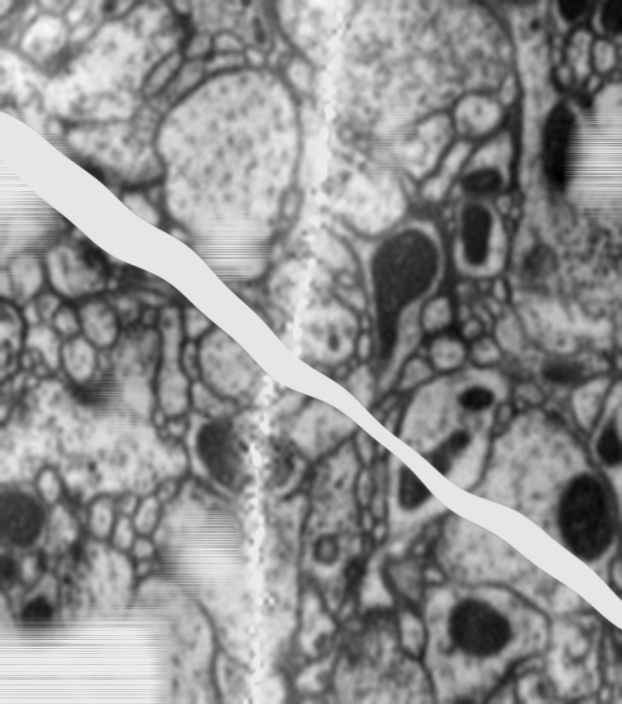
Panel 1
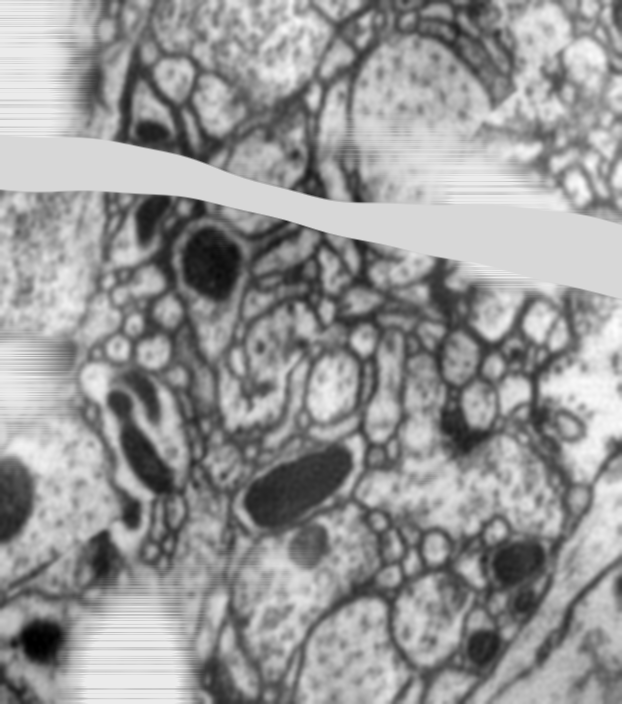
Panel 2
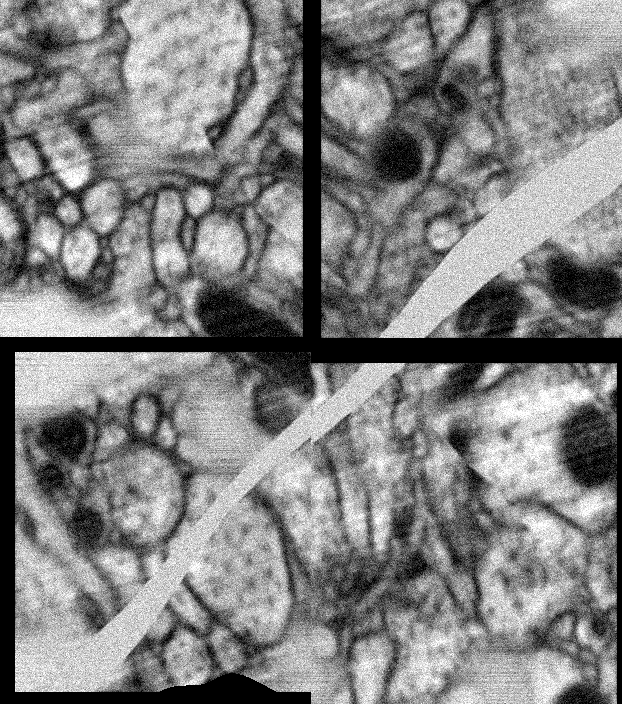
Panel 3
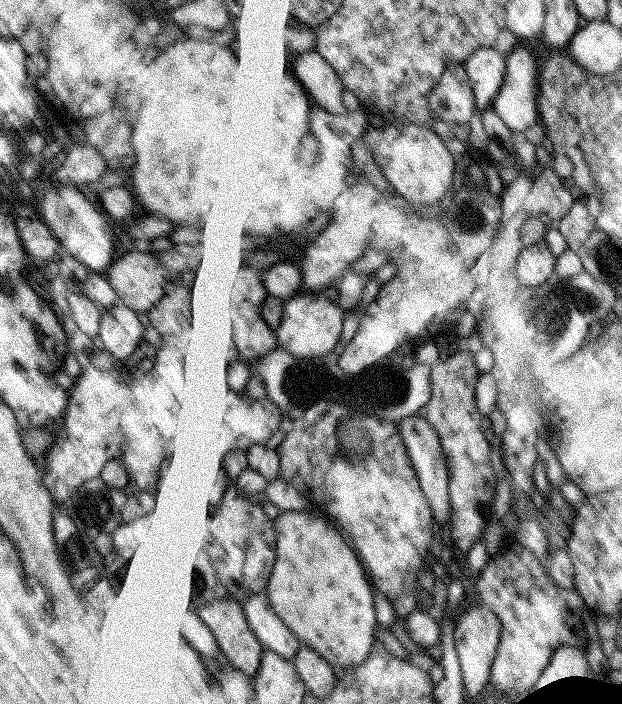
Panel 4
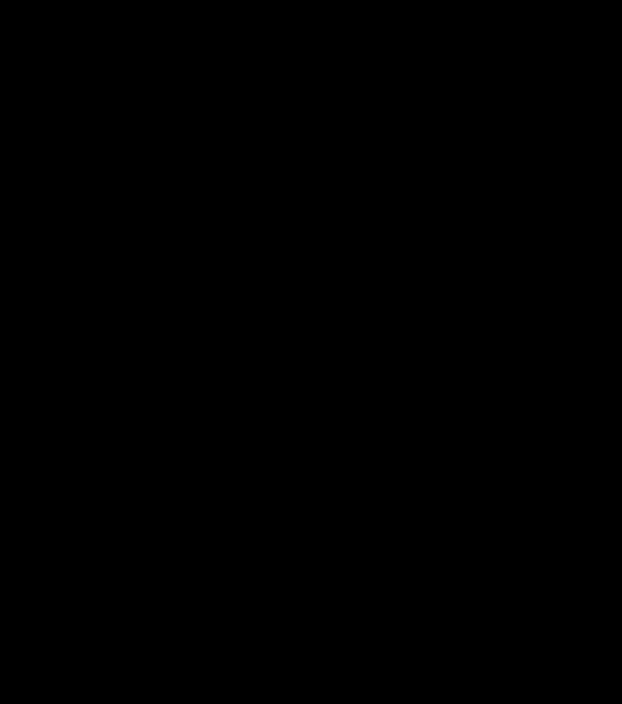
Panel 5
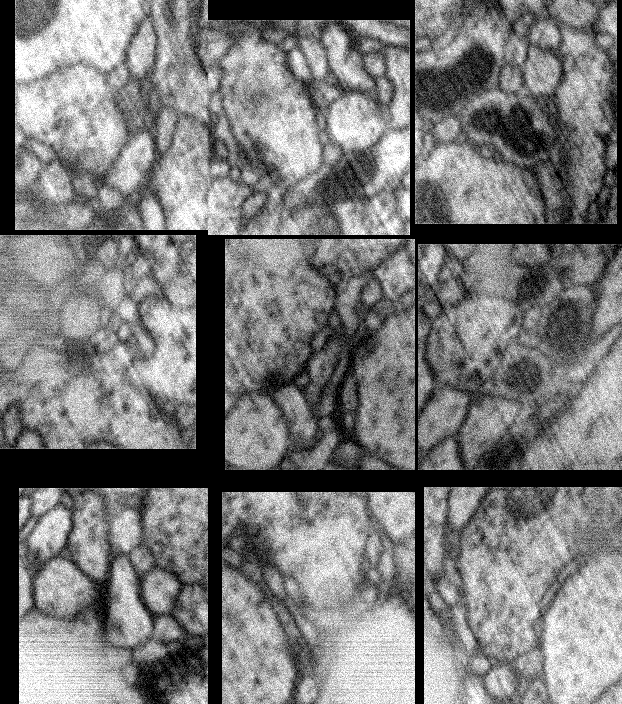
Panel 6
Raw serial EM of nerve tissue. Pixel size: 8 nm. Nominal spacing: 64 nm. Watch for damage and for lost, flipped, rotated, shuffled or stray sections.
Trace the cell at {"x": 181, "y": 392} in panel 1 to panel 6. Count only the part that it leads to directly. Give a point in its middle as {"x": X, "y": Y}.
{"x": 401, "y": 68}

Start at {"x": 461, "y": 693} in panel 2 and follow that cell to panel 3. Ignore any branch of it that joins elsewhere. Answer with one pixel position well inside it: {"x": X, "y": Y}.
{"x": 120, "y": 564}

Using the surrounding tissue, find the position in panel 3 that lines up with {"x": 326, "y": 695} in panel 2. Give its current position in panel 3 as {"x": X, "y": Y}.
{"x": 257, "y": 583}

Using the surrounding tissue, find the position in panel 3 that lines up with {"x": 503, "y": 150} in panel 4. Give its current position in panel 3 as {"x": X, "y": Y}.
{"x": 454, "y": 101}

